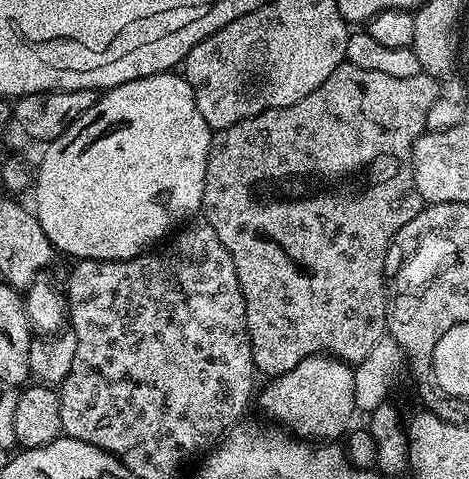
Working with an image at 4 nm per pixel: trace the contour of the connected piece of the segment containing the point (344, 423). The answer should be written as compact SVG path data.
M309 357L296 363L292 371L273 378L269 384L263 393L261 390L257 394L256 405L268 416L290 425L289 432L299 439L309 439L314 443L334 443L345 438L348 430L355 424L354 370L347 362L340 361L337 357Z

